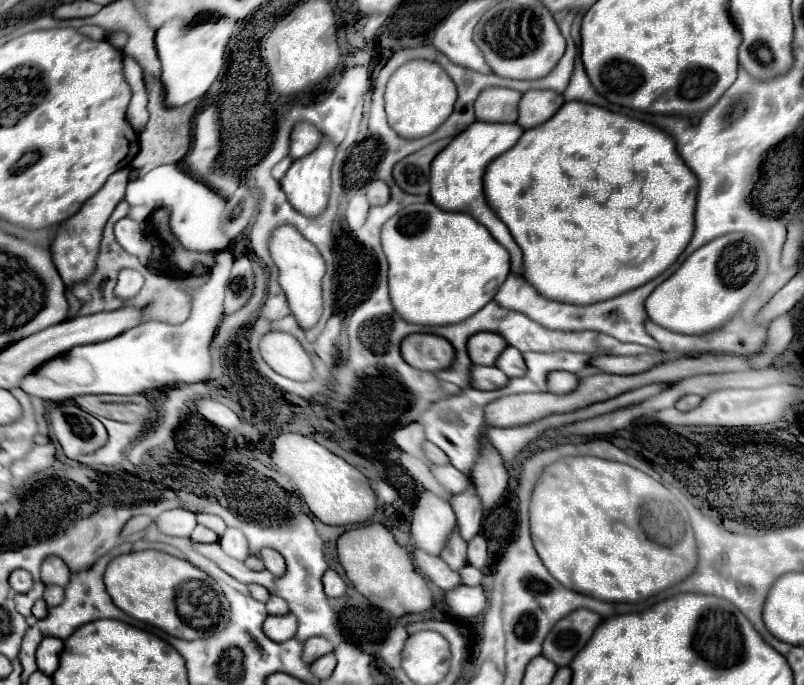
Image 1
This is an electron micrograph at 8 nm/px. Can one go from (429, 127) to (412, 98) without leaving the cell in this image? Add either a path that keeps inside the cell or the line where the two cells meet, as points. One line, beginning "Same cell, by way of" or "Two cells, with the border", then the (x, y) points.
Same cell, by way of (420, 113)

